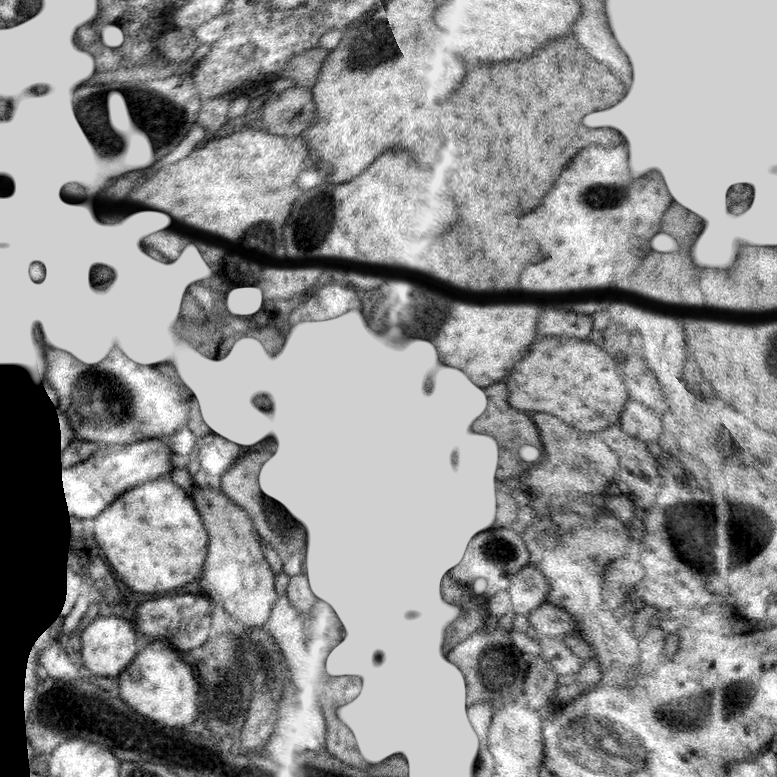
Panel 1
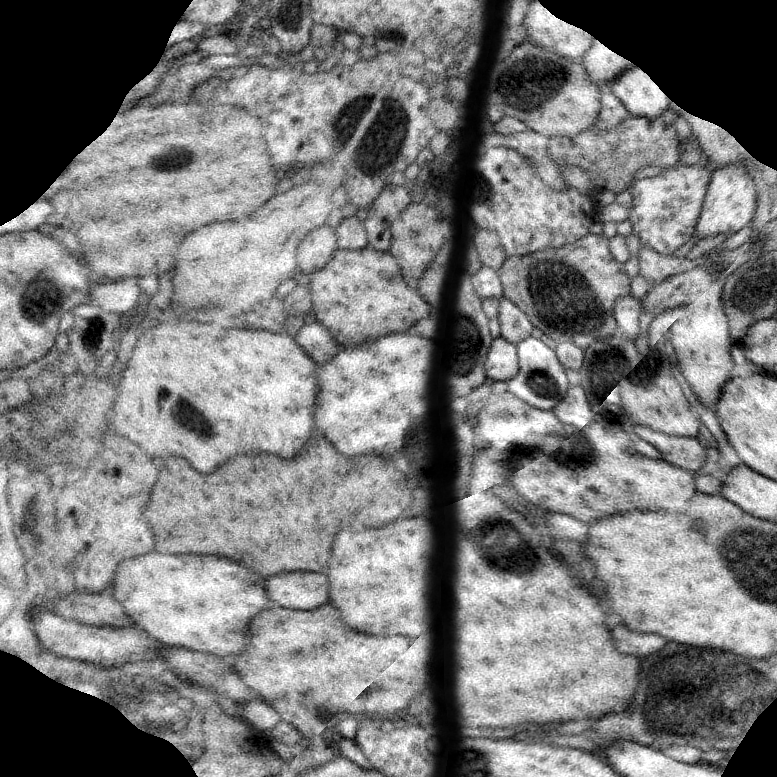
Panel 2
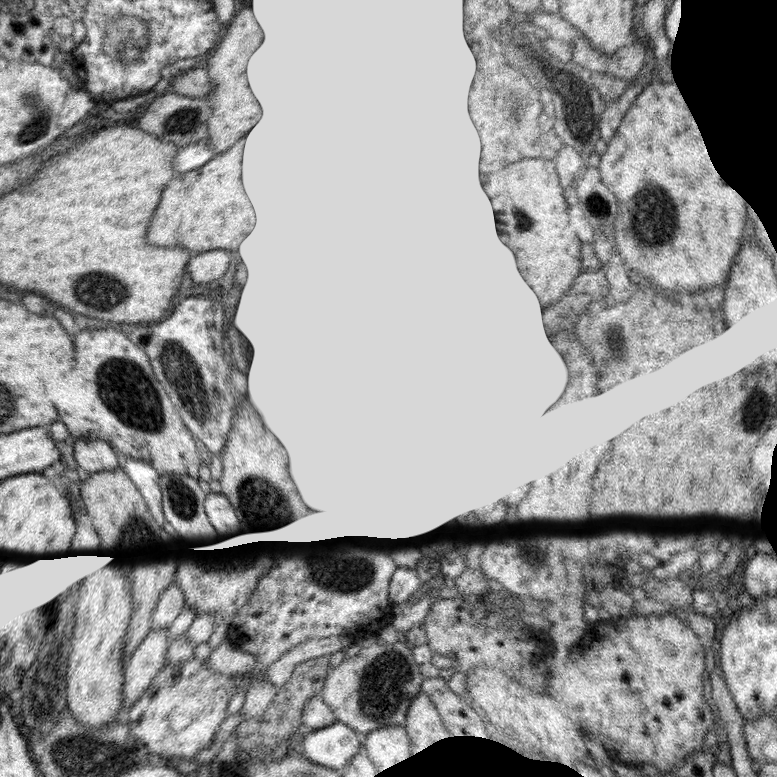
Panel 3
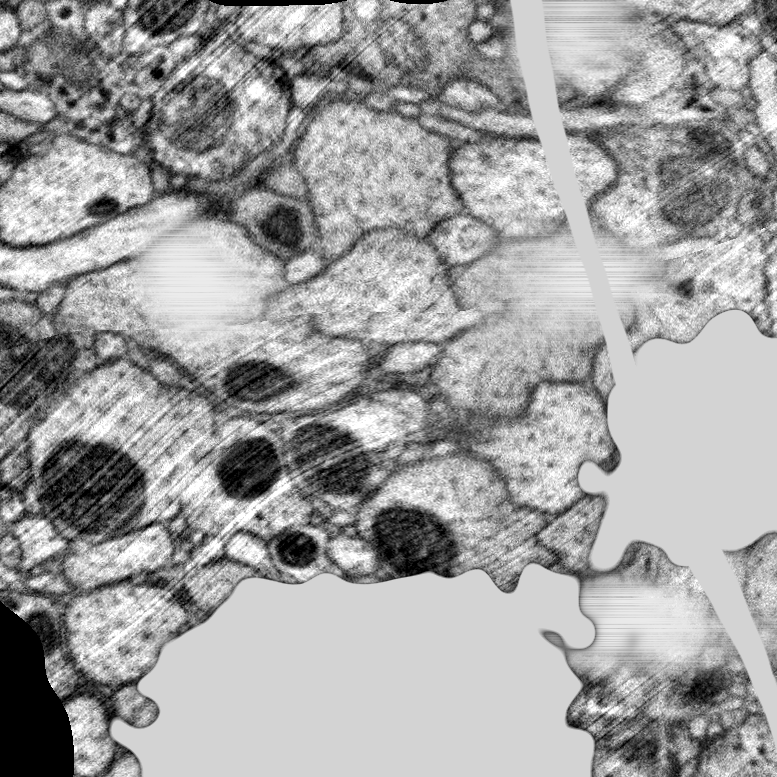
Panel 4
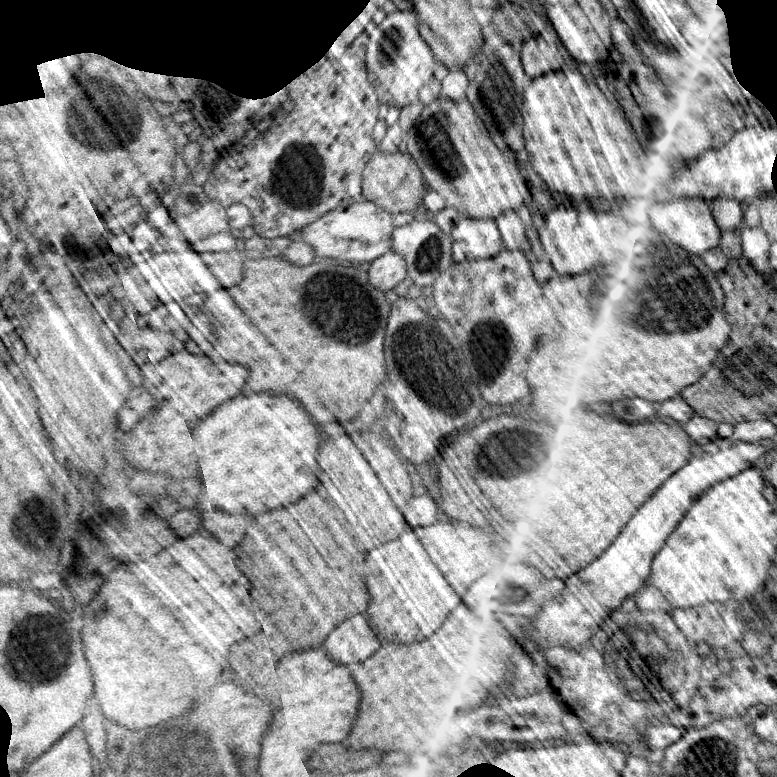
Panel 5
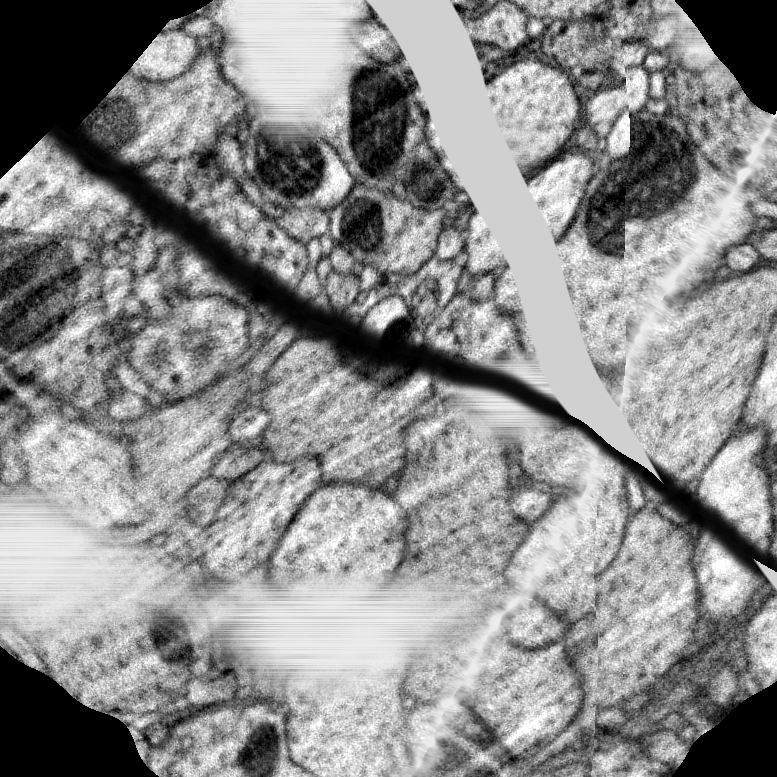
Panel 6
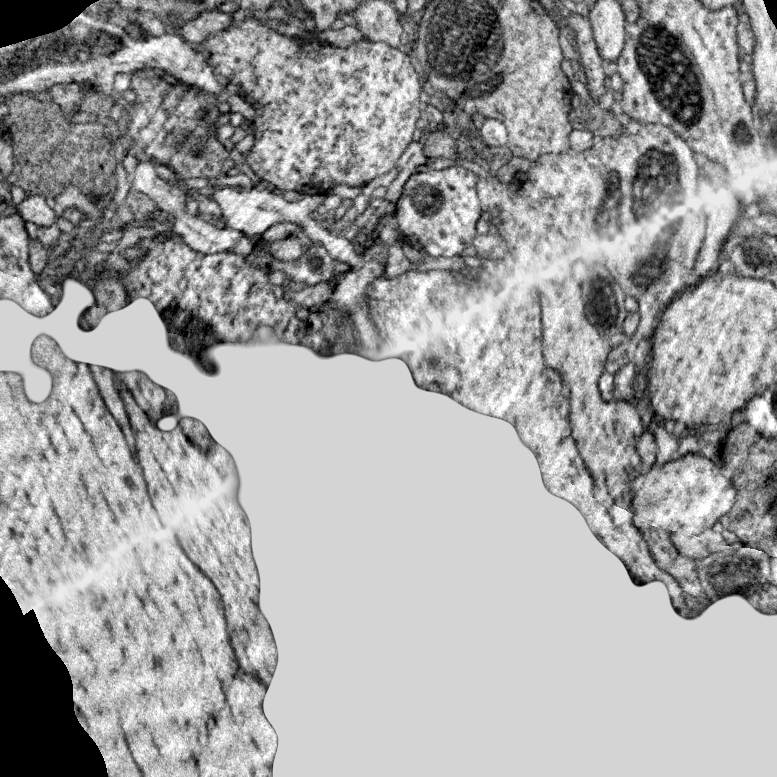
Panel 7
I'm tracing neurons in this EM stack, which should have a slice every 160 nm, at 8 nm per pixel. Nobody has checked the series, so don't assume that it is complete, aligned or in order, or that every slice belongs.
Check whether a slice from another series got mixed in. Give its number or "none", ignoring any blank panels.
7

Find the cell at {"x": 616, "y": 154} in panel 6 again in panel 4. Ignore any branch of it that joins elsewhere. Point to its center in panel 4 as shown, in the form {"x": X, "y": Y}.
{"x": 40, "y": 544}

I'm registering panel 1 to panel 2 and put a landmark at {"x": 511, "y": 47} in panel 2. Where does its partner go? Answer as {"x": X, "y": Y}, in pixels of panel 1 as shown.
{"x": 531, "y": 707}

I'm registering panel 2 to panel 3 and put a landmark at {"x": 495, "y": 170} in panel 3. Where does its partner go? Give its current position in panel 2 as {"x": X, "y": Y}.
{"x": 143, "y": 458}

